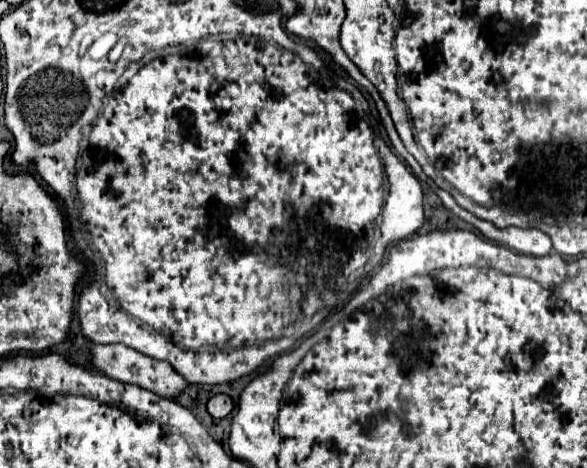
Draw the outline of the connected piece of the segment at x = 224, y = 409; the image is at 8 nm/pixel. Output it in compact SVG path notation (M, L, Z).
M217 394L217 396L213 396L213 398L209 400L207 410L209 410L209 414L211 414L213 418L225 418L225 416L229 416L231 410L233 410L233 400L231 400L227 394Z

